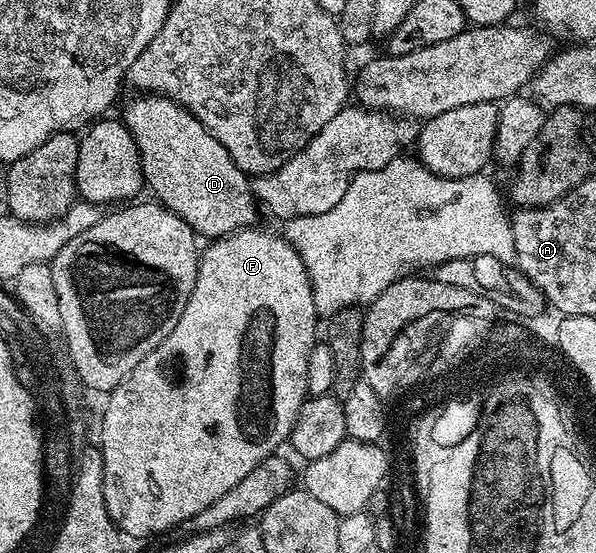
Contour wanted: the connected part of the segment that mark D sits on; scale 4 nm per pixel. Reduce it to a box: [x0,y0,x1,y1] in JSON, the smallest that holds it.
[122,94,258,238]

